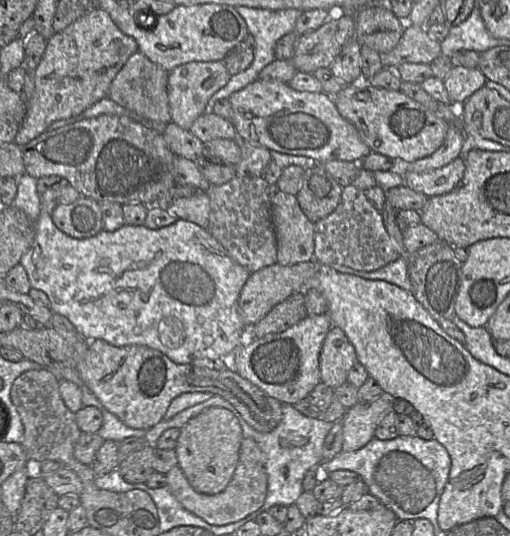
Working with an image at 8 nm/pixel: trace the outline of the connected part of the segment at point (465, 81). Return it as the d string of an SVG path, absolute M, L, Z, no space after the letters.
M454 65L443 83L452 105L460 106L474 92L484 87L486 80L478 68Z

